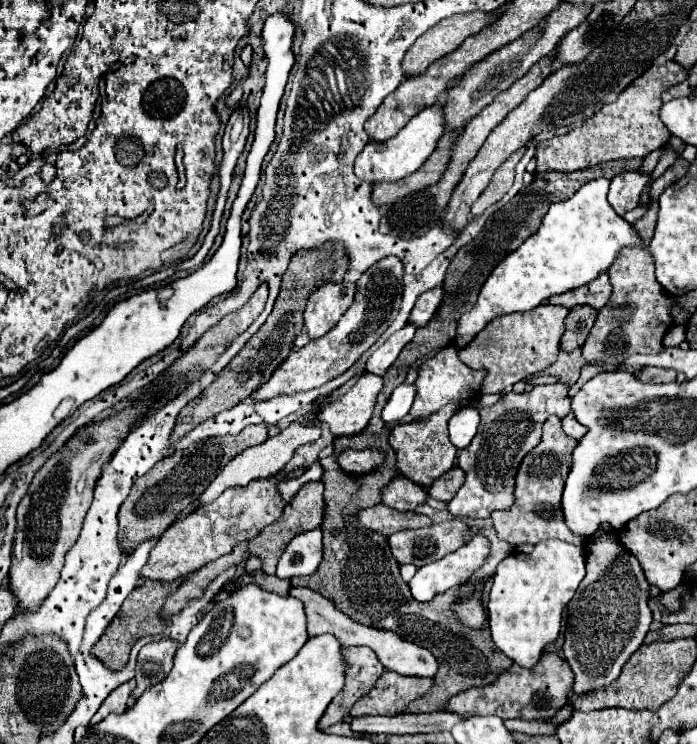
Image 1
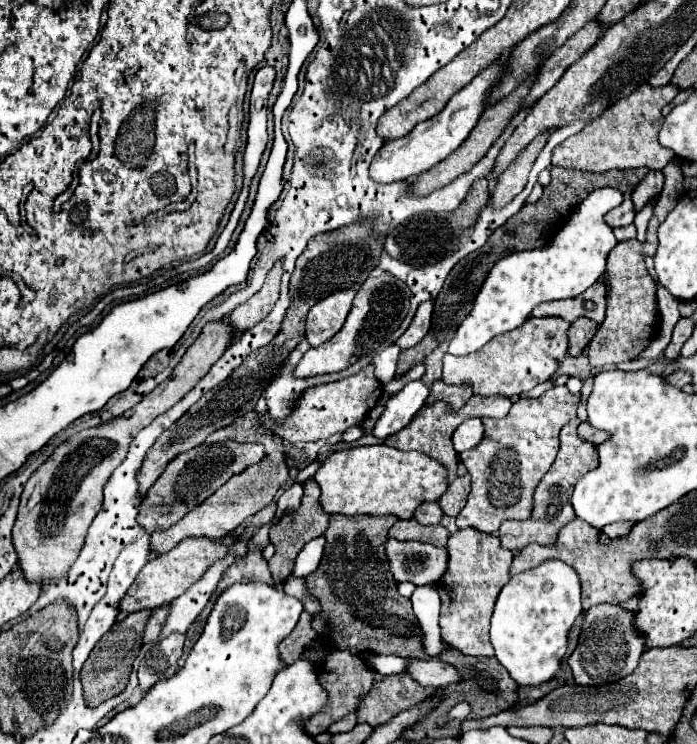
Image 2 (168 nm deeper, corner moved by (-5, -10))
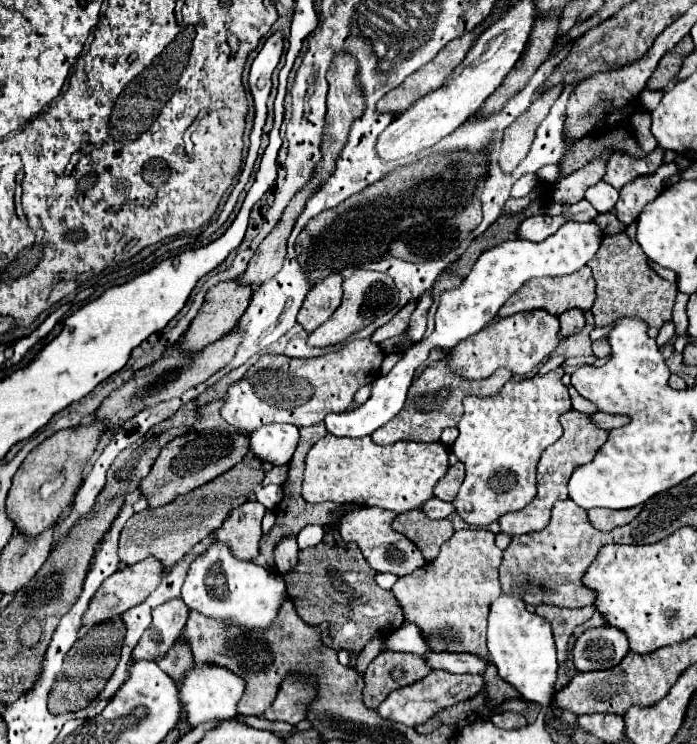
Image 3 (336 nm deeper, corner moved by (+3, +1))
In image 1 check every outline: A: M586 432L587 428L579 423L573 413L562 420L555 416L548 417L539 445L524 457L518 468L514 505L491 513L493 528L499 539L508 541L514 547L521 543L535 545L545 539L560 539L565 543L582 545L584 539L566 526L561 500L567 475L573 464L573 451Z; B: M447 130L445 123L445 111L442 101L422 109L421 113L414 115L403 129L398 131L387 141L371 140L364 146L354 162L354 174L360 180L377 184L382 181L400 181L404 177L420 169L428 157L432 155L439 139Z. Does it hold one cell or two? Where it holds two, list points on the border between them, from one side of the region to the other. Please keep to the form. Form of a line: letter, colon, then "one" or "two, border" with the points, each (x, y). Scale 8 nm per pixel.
A: two, border (561, 420), (561, 427), (570, 436), (578, 440)
B: one

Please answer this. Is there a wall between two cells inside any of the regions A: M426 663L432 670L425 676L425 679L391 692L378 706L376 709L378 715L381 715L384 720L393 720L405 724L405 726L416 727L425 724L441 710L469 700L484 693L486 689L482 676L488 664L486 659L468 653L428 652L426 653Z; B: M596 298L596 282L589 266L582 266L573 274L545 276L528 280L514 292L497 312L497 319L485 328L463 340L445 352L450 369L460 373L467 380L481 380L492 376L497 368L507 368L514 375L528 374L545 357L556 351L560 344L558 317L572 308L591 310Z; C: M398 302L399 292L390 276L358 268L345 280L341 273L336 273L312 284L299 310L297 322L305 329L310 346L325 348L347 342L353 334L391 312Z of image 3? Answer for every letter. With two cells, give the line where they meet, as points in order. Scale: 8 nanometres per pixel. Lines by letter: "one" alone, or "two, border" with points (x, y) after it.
A: two, border (432, 669), (442, 668), (453, 673), (465, 672), (481, 675)
B: two, border (558, 316), (544, 309), (531, 309), (497, 318)
C: two, border (344, 280), (341, 283), (342, 296), (340, 304), (326, 320), (307, 334)

